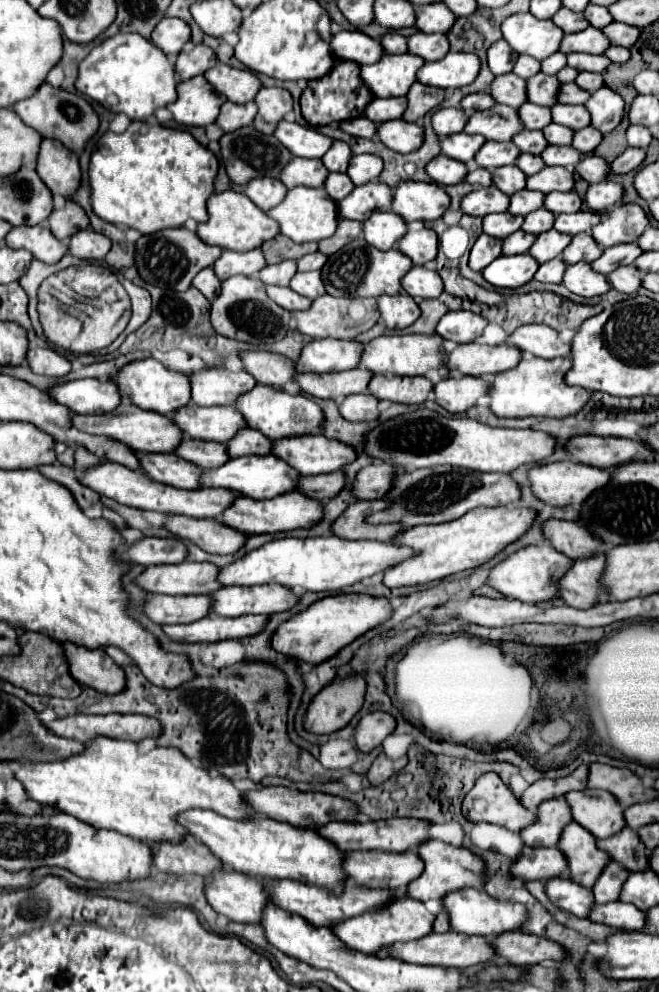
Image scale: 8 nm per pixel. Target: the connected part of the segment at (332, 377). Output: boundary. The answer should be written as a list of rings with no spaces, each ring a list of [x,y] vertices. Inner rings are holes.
[[[351,369],[339,373],[299,373],[295,377],[301,393],[319,399],[343,399],[353,393],[365,393],[371,373],[365,369]]]

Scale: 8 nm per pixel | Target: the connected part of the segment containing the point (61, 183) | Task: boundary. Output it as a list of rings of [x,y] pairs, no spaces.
[[[49,137],[41,139],[41,149],[37,153],[37,173],[51,193],[59,193],[63,197],[73,195],[81,179],[77,155]]]

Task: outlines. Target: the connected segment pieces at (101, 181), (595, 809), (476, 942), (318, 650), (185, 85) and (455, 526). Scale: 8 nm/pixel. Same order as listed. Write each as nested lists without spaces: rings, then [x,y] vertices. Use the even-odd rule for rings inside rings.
[[[131,121],[131,125],[127,127],[125,133],[117,135],[113,131],[107,131],[105,135],[101,135],[99,139],[99,145],[93,149],[91,153],[91,159],[89,159],[89,187],[91,187],[91,205],[93,205],[93,211],[103,219],[103,221],[109,221],[113,225],[127,225],[131,229],[137,229],[139,233],[143,235],[149,235],[149,233],[155,233],[159,229],[165,229],[165,227],[181,227],[187,219],[195,219],[197,223],[201,221],[207,221],[207,209],[205,209],[205,201],[209,199],[209,195],[213,193],[213,179],[217,175],[217,169],[219,169],[219,163],[217,163],[217,157],[205,149],[199,141],[193,139],[191,133],[187,131],[181,131],[181,129],[167,128],[157,123],[147,123],[147,121]]]
[[[585,789],[571,791],[563,797],[571,807],[573,819],[597,839],[611,837],[613,833],[619,833],[619,829],[625,827],[623,807],[609,791]]]
[[[455,931],[429,933],[427,937],[421,937],[421,939],[415,939],[415,941],[407,941],[407,943],[383,947],[381,953],[385,953],[385,955],[391,957],[391,959],[405,961],[405,963],[437,965],[437,967],[455,967],[455,969],[471,967],[471,965],[477,965],[477,963],[481,963],[481,961],[493,959],[493,951],[491,951],[491,947],[489,947],[489,943],[487,943],[487,937],[463,935],[463,933],[455,933]]]
[[[333,595],[315,601],[305,611],[297,613],[289,621],[283,621],[271,637],[271,647],[287,657],[297,657],[305,663],[323,663],[325,659],[333,657],[341,647],[349,645],[365,631],[377,627],[379,623],[387,621],[391,615],[389,601],[385,597],[371,597],[371,595]]]
[[[203,75],[177,85],[177,101],[169,103],[167,109],[173,113],[173,119],[179,125],[207,127],[219,115],[221,105],[227,99],[219,95]]]
[[[479,507],[451,523],[439,525],[419,525],[407,531],[401,531],[393,543],[405,545],[415,551],[413,557],[401,561],[393,569],[383,571],[383,585],[401,587],[401,585],[423,585],[435,579],[443,579],[447,575],[479,567],[481,563],[495,557],[505,545],[513,543],[519,535],[523,535],[533,523],[535,513],[531,509],[517,507]]]

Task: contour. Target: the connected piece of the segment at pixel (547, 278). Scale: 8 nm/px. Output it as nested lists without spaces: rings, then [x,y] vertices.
[[[555,257],[555,259],[539,265],[535,279],[541,283],[561,283],[563,273],[565,273],[565,263],[563,263],[563,259]]]

